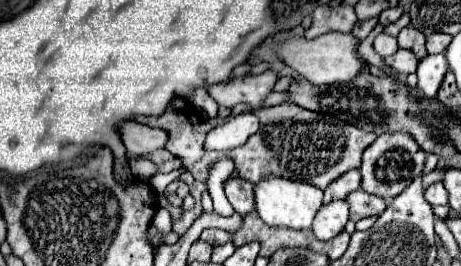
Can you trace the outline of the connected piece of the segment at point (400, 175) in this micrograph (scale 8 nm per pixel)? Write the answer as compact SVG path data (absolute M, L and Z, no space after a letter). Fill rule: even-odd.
M385 132L385 134L377 136L377 140L363 152L361 188L383 200L393 200L421 174L423 164L425 164L425 152L417 146L417 142L411 138L411 134Z

